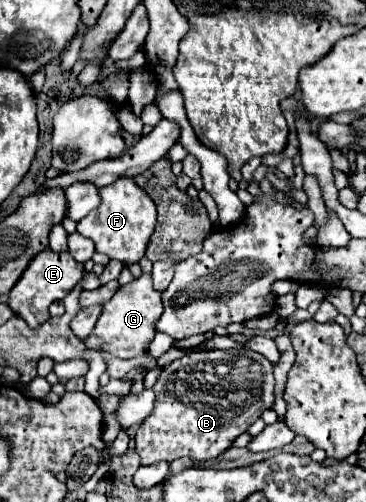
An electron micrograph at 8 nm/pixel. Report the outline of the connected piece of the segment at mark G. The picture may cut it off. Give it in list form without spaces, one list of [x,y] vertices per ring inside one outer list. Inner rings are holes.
[[[143,273],[139,279],[117,289],[117,293],[103,305],[103,313],[101,313],[91,337],[87,337],[87,347],[103,349],[121,359],[137,357],[137,355],[145,353],[145,349],[153,341],[155,321],[161,317],[161,313],[163,313],[161,293],[157,293],[153,289],[151,275]]]

